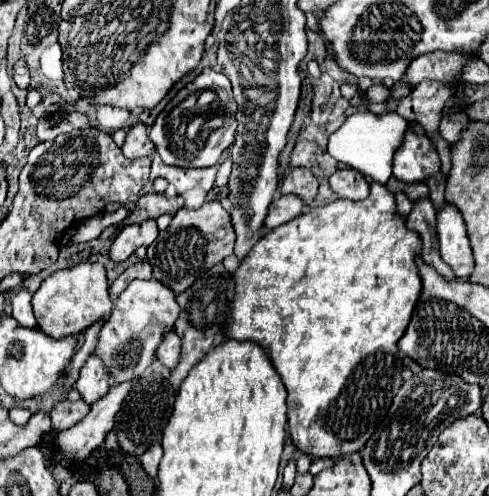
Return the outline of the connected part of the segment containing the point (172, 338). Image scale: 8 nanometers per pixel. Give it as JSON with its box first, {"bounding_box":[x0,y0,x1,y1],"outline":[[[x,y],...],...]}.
{"bounding_box":[156,332,182,370],"outline":[[[168,332],[168,334],[164,336],[164,340],[160,342],[158,350],[156,350],[156,358],[158,358],[168,370],[172,370],[174,364],[178,364],[180,350],[182,350],[182,342],[178,340],[178,334],[176,334],[176,332]]]}

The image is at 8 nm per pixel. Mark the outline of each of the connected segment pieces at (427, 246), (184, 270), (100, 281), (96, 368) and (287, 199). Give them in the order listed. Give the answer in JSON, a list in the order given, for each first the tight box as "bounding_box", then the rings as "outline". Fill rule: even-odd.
[{"bounding_box":[406,198,454,282],"outline":[[[420,198],[420,202],[412,204],[412,212],[406,218],[406,226],[422,236],[422,260],[430,264],[442,278],[448,282],[454,280],[454,272],[450,272],[450,266],[440,258],[438,252],[438,236],[436,236],[436,210],[430,202],[430,198]]]},{"bounding_box":[148,200,234,294],"outline":[[[218,200],[206,202],[198,210],[182,208],[172,218],[172,224],[158,234],[156,242],[148,246],[148,262],[152,264],[152,276],[172,288],[176,294],[184,292],[204,270],[222,262],[234,250],[234,228],[230,214]]]},{"bounding_box":[32,262,114,338],"outline":[[[82,262],[76,264],[74,268],[58,270],[50,274],[36,290],[32,298],[32,306],[34,306],[38,328],[44,334],[52,338],[64,338],[64,336],[84,332],[96,320],[108,318],[114,308],[108,294],[108,280],[106,280],[104,266],[98,262]]]},{"bounding_box":[76,352,112,404],"outline":[[[92,352],[80,370],[80,378],[76,380],[76,388],[80,390],[84,402],[94,404],[98,398],[102,398],[108,392],[110,384],[112,380],[110,376],[106,376],[106,368],[102,368],[102,360],[98,360],[98,356],[94,356]]]},{"bounding_box":[266,196,304,228],"outline":[[[276,196],[268,208],[268,216],[266,216],[266,228],[278,228],[280,224],[290,222],[292,218],[296,218],[300,212],[304,210],[302,200],[298,200],[298,196]]]}]

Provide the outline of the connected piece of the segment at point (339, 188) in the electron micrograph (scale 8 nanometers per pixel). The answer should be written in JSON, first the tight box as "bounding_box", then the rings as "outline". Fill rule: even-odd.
{"bounding_box":[330,168,370,200],"outline":[[[344,168],[338,170],[330,176],[330,186],[338,194],[338,198],[348,198],[348,200],[364,200],[370,194],[370,182],[366,176],[358,170]]]}

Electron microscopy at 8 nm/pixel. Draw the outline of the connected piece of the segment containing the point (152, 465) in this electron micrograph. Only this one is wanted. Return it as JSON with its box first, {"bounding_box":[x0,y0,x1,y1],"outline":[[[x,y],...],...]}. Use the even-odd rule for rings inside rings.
{"bounding_box":[140,444,162,478],"outline":[[[158,444],[152,446],[152,448],[140,458],[140,462],[142,462],[142,466],[144,466],[144,470],[148,472],[150,478],[156,478],[156,476],[158,476],[158,464],[160,464],[160,460],[162,460],[162,448],[160,448]]]}

